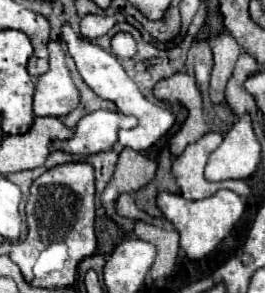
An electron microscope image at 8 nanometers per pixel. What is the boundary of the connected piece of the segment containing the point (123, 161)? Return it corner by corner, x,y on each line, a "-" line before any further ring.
124,147
120,151
116,171
114,171
110,183
106,185
104,193
102,193
102,205
104,205
106,213
112,219
116,219
118,217
114,211
116,197
122,193
138,191
140,187
150,183
154,179
154,175
156,175
156,163
152,159
148,159
140,151

